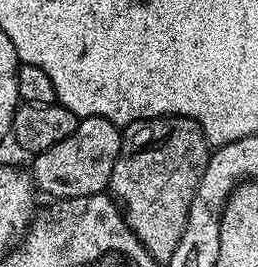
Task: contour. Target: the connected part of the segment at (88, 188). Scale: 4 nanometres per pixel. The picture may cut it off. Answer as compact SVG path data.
M80 118L77 128L61 144L34 155L29 173L38 189L55 200L93 196L104 193L111 185L113 164L119 159L123 143L120 127L104 118Z

